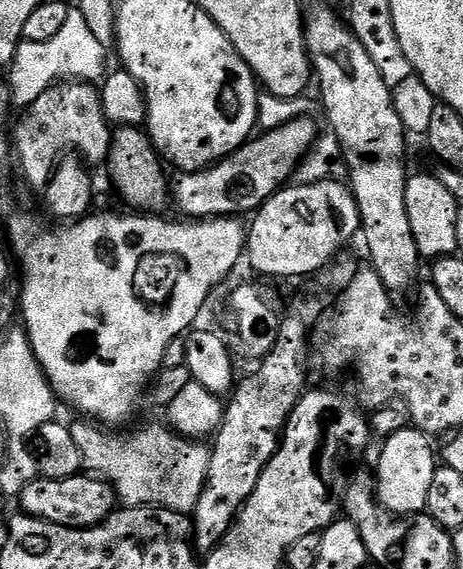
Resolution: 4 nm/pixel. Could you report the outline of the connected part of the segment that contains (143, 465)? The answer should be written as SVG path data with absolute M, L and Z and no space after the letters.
M80 420L74 426L78 452L82 452L83 469L112 483L116 497L125 507L164 506L179 514L191 515L195 511L210 472L212 451L203 441L184 438L173 432L167 425L140 426L129 434L113 432L91 420Z

